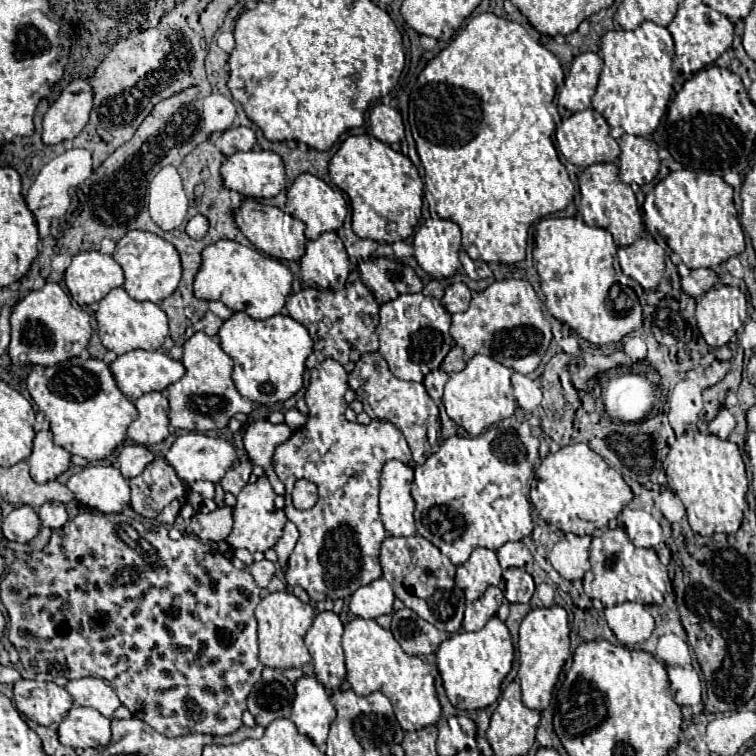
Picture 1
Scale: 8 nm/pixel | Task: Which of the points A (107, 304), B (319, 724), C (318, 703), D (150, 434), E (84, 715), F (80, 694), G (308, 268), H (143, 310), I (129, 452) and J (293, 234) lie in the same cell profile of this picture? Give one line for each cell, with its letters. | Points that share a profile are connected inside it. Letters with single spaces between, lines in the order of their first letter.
A H
B C
D
E
F
G
I
J

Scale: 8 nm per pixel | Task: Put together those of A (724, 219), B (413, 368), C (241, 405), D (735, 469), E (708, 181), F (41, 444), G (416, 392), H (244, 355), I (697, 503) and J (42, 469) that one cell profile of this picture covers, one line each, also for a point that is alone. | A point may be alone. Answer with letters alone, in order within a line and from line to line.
A E
B
C
D I
F J
G
H

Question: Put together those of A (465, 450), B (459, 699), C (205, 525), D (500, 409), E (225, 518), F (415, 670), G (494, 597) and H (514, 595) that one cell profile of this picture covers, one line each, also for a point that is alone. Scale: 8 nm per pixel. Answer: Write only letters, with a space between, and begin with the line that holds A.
A
B
C E
D
F
G
H

